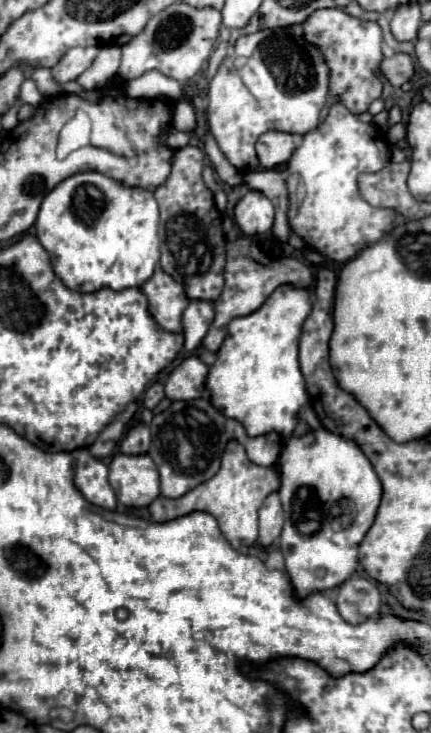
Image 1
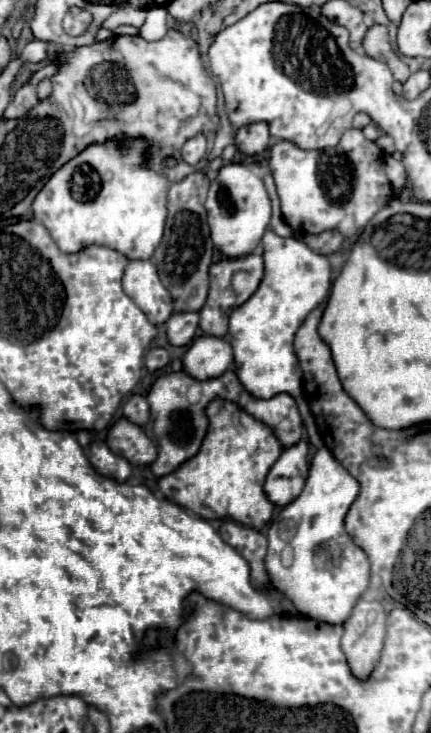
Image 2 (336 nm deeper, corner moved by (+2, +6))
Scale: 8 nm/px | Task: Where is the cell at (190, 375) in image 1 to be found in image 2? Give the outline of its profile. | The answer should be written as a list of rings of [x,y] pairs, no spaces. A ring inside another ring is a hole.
[[[201,335],[183,357],[183,371],[195,379],[221,377],[233,363],[233,349],[221,337]]]

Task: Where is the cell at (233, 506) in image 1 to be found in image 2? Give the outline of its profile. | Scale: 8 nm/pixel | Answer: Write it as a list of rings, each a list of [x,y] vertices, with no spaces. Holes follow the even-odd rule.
[[[213,399],[207,405],[207,417],[209,429],[199,453],[179,465],[175,473],[159,479],[161,493],[203,519],[233,519],[253,529],[265,527],[275,505],[267,499],[263,483],[283,451],[279,439],[269,425],[227,399]]]

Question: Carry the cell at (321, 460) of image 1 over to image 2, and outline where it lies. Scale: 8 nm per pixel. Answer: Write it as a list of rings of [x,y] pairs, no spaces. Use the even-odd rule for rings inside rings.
[[[327,447],[311,459],[311,469],[301,495],[285,505],[267,531],[269,551],[265,569],[271,585],[281,591],[301,615],[339,625],[347,621],[351,609],[369,585],[369,559],[353,543],[343,527],[351,503],[359,495],[359,483],[331,455]]]

